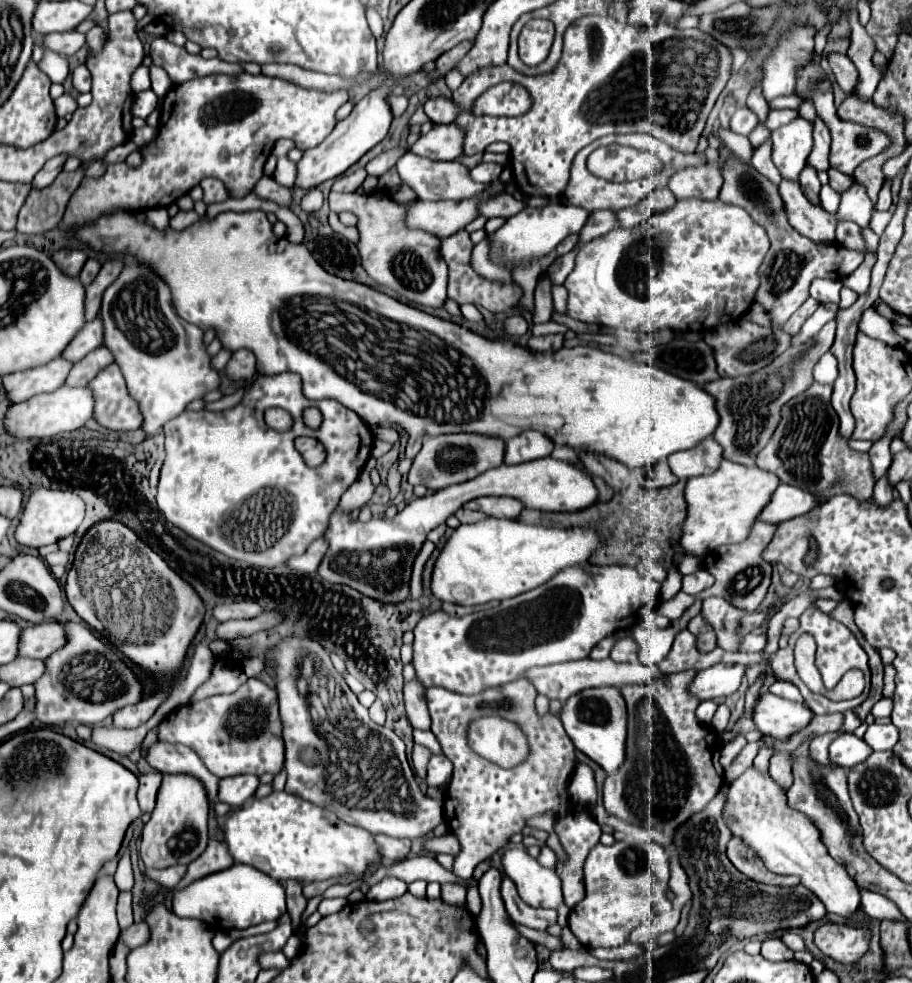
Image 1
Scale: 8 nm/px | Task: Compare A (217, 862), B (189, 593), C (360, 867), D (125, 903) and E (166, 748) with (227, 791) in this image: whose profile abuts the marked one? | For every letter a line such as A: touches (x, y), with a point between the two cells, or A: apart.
A: apart
B: apart
C: touches (245, 804)
D: apart
E: touches (217, 789)

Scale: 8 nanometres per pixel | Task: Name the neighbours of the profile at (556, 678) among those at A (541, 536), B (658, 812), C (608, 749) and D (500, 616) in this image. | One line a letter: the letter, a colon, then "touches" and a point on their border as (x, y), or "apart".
A: apart
B: touches (642, 684)
C: touches (590, 687)
D: touches (555, 663)

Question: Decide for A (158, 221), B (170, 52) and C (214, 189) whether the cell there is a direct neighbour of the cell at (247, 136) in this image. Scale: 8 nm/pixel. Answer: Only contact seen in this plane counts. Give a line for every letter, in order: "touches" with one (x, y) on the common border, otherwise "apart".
A: touches (155, 206)
B: touches (198, 76)
C: touches (217, 179)

